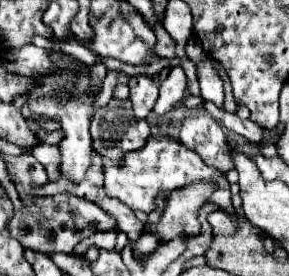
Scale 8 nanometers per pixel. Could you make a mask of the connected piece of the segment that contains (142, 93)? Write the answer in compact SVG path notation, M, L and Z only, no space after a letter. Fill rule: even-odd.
M136 75L136 77L130 77L128 87L130 87L130 97L128 97L128 99L130 99L130 103L132 103L134 117L136 117L136 119L146 119L148 113L152 111L154 103L156 103L158 85L154 83L152 77Z

